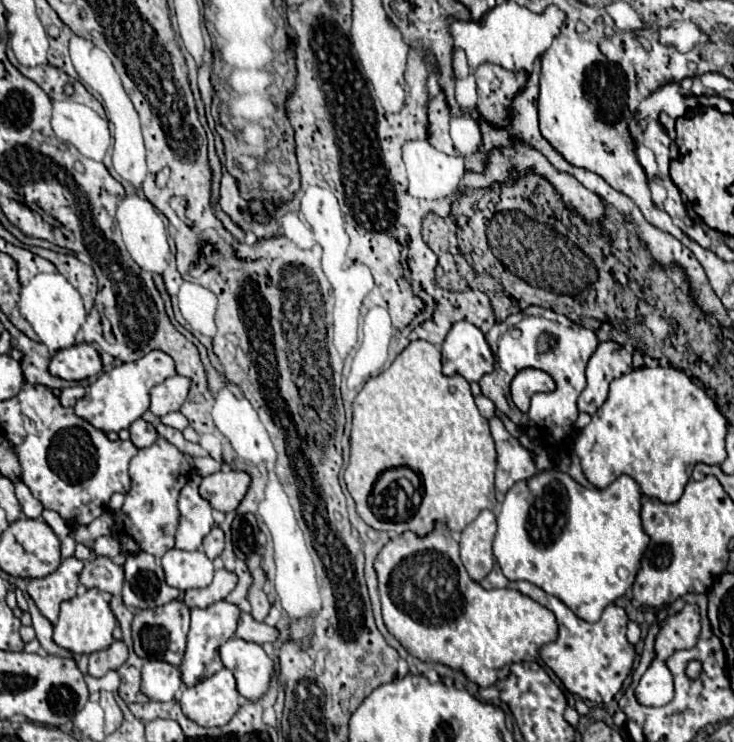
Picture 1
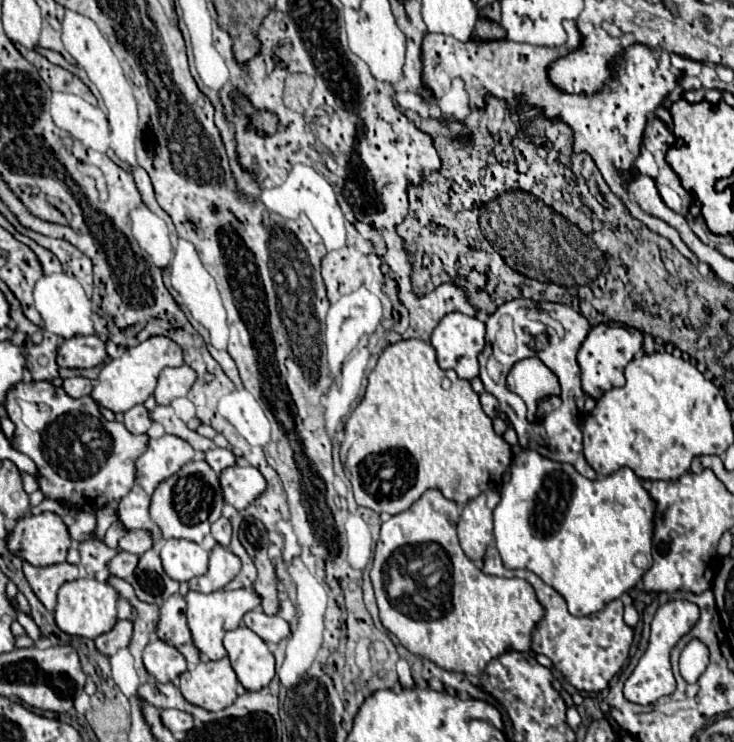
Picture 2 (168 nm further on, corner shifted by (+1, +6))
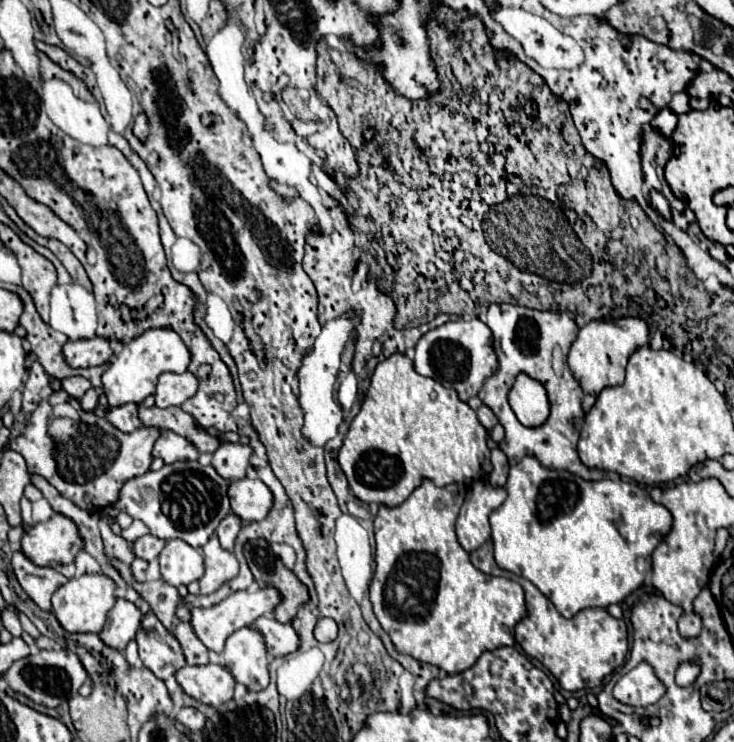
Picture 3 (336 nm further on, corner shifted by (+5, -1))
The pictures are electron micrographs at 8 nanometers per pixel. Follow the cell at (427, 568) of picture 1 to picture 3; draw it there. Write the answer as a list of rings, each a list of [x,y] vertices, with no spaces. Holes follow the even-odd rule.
[[[423,481],[403,505],[393,509],[381,505],[375,517],[375,573],[369,585],[375,617],[391,637],[397,651],[411,655],[421,663],[439,667],[449,675],[473,667],[485,651],[513,647],[515,627],[527,615],[523,587],[515,581],[481,573],[469,561],[469,553],[459,545],[455,537],[455,519],[465,501],[465,493],[465,485],[435,487],[431,481]],[[417,587],[423,589],[423,599],[419,601]]]

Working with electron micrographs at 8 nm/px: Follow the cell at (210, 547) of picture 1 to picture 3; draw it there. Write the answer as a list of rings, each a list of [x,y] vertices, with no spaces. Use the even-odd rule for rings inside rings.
[[[233,513],[227,515],[227,517],[219,523],[219,527],[217,527],[215,533],[217,533],[217,537],[219,537],[223,549],[233,551],[233,543],[235,543],[235,537],[237,537],[239,529],[241,529],[241,519],[239,519],[237,515],[233,515]]]

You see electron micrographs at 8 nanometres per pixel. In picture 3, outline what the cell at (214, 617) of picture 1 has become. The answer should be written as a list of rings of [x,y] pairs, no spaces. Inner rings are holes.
[[[253,589],[253,591],[237,591],[233,595],[229,595],[227,599],[223,599],[221,603],[213,605],[213,607],[189,607],[191,613],[191,627],[197,635],[197,639],[213,653],[221,653],[225,639],[235,633],[241,627],[251,625],[257,617],[271,613],[275,609],[275,605],[279,603],[279,593],[277,589]]]

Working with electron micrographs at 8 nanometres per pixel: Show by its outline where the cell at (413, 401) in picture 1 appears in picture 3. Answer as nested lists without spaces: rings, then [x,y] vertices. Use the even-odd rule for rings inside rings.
[[[395,353],[375,367],[361,411],[349,425],[349,433],[343,439],[337,461],[359,501],[367,505],[377,503],[385,507],[399,507],[425,479],[437,487],[451,483],[471,485],[475,477],[483,479],[485,453],[489,453],[487,431],[481,427],[475,411],[459,399],[457,391],[441,387],[435,379],[419,375],[407,355]]]

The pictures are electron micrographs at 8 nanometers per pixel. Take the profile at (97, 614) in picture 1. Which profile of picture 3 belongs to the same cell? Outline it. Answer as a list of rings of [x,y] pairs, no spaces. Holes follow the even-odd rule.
[[[105,575],[73,577],[53,593],[53,615],[69,633],[101,633],[107,613],[115,603],[115,583]]]

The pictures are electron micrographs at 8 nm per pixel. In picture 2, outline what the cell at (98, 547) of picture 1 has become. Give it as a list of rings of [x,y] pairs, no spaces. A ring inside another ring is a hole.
[[[131,530],[127,532],[121,540],[119,540],[119,548],[125,552],[133,552],[133,554],[145,554],[147,550],[153,548],[153,538],[151,532],[147,530]]]

